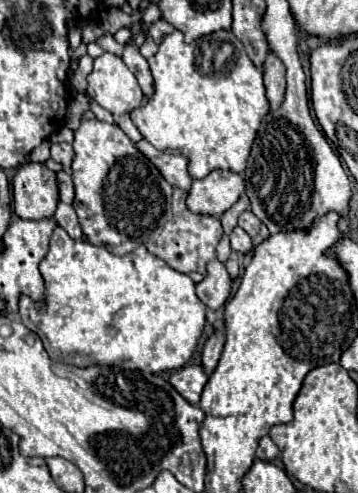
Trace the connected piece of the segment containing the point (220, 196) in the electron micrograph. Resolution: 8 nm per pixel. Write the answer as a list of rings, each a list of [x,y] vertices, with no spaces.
[[[216,169],[204,179],[194,179],[186,205],[194,213],[220,217],[244,193],[244,179],[238,173]]]

